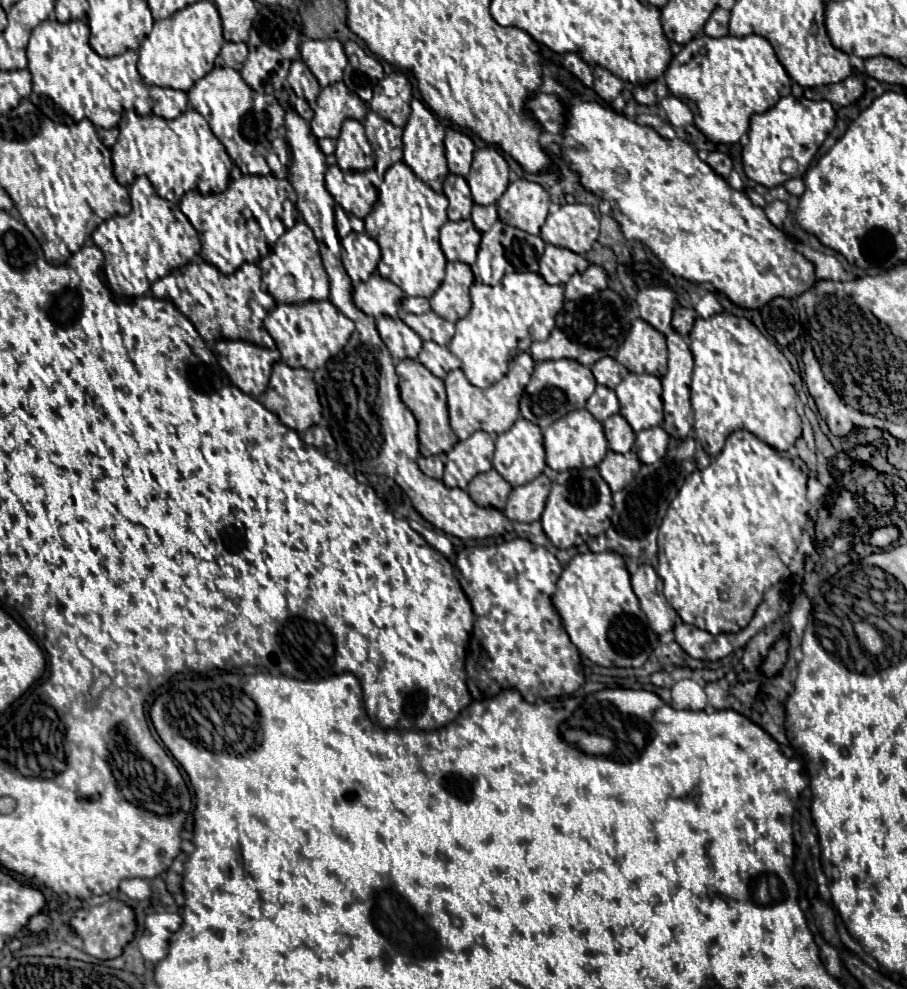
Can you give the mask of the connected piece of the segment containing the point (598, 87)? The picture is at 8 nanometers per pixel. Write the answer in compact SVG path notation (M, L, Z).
M596 65L594 67L594 91L598 93L598 97L602 97L604 101L612 101L616 95L620 95L620 91L624 89L624 81L616 75L612 75L608 69Z

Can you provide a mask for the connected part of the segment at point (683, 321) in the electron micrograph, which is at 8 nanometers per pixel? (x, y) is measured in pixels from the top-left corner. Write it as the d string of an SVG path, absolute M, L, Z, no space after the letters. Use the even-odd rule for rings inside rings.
M676 307L674 309L674 317L672 317L672 327L682 335L686 337L694 325L694 319L696 319L696 311L694 309L686 309L686 307Z

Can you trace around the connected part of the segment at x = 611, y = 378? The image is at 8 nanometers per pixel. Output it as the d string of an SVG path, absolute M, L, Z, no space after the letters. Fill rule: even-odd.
M604 357L604 359L596 361L590 369L592 369L596 381L606 385L606 387L610 387L610 389L614 389L622 381L622 367L612 357Z

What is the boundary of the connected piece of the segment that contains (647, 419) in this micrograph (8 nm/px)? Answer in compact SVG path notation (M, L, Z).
M630 373L616 387L616 395L620 401L620 415L632 425L636 433L662 423L662 387L658 377L648 373Z

